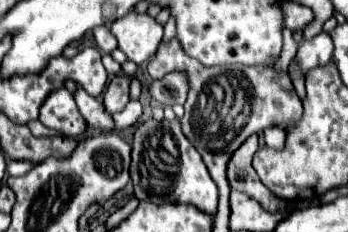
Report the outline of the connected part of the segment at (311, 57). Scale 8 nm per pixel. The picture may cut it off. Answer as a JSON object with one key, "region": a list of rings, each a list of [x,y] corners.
{"region":[[[319,33],[311,41],[303,39],[299,45],[297,57],[299,57],[299,65],[301,65],[303,73],[307,73],[315,65],[331,61],[331,35]]]}

